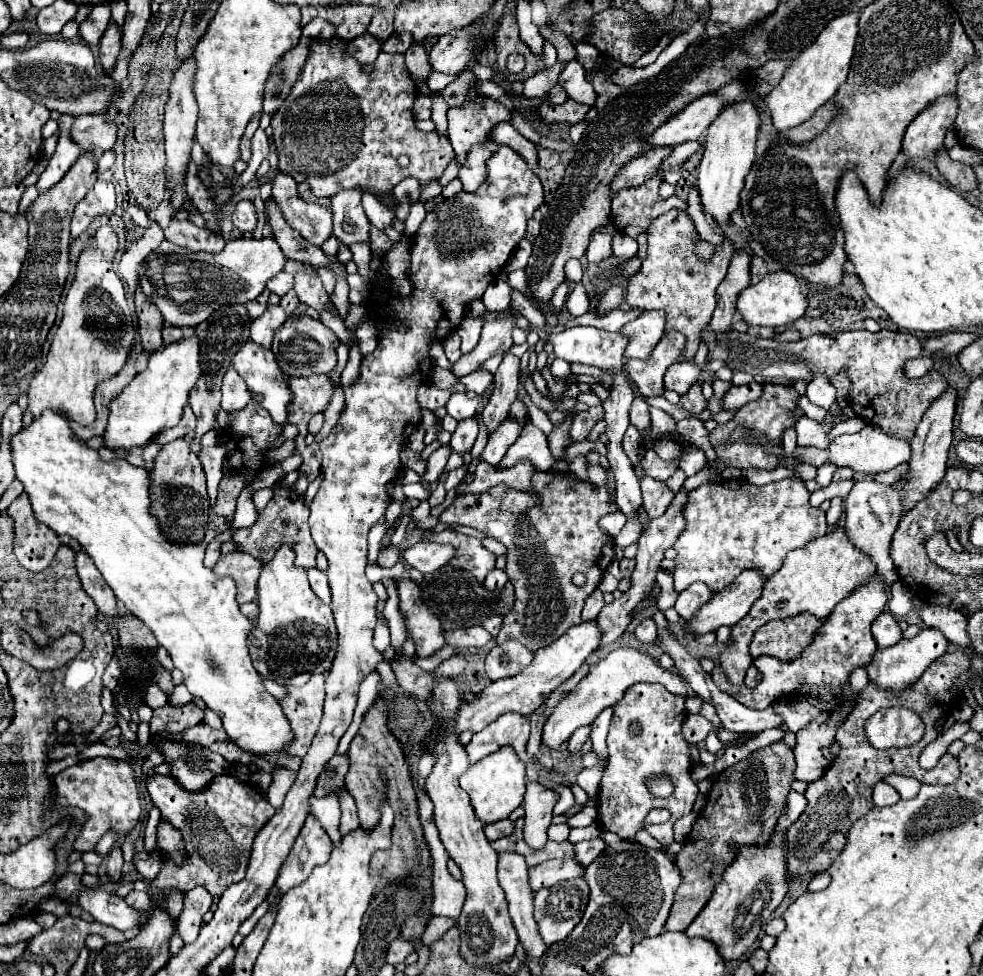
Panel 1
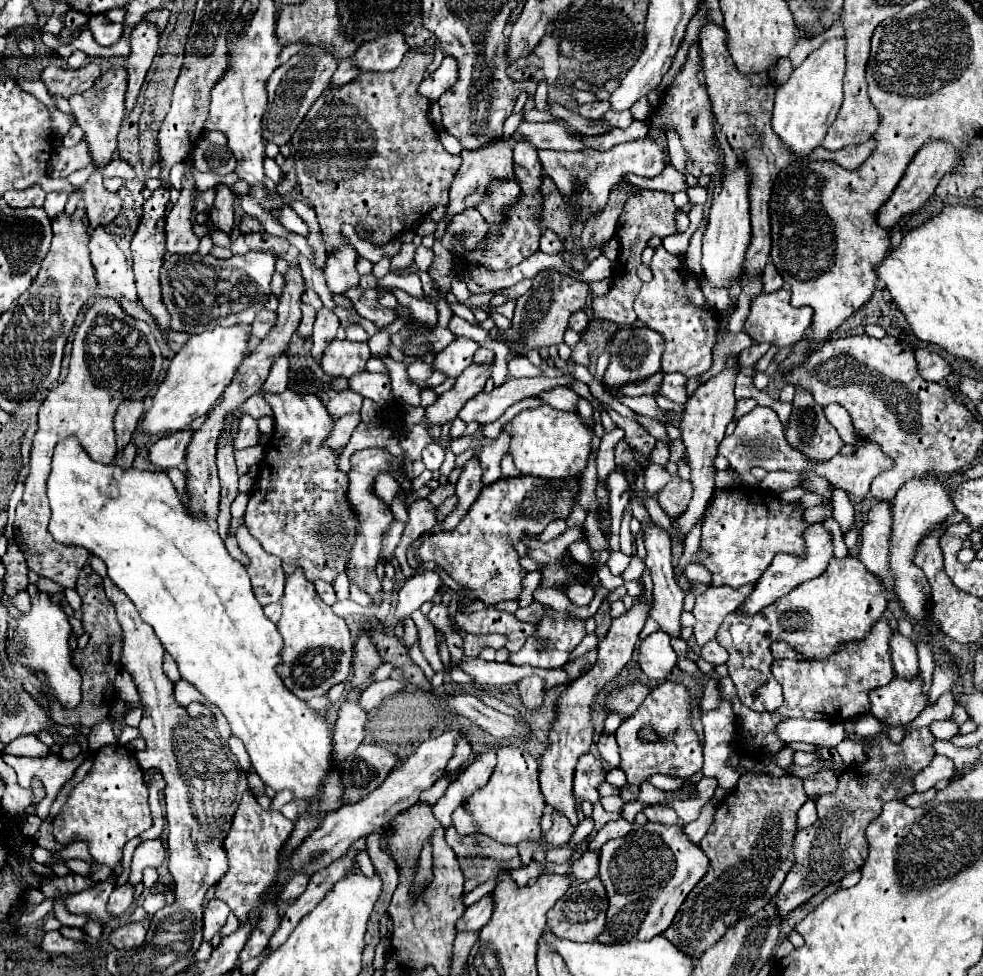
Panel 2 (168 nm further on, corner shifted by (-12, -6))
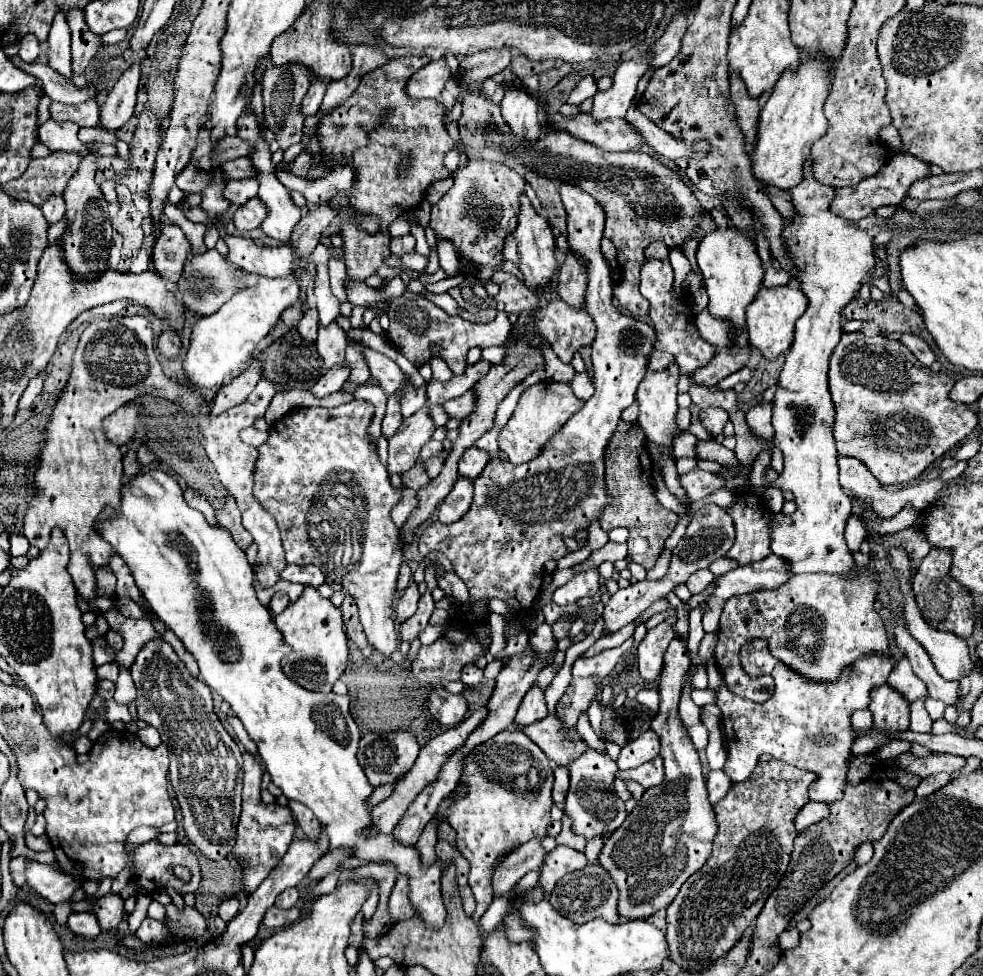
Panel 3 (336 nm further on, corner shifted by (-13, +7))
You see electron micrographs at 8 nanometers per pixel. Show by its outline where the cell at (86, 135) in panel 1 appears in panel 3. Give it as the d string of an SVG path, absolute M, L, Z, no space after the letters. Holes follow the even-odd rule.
M51 151L43 159L33 159L19 179L5 183L1 189L13 199L25 199L33 205L43 205L49 195L63 193L67 179L71 179L79 167L79 161L81 155L77 153Z

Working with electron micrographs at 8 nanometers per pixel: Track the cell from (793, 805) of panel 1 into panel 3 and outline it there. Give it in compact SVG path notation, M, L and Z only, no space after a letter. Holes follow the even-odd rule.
M809 801L801 807L801 811L797 813L797 819L795 819L795 827L797 831L801 833L805 827L809 827L811 823L817 823L819 819L825 819L827 817L827 811L829 811L829 805L827 803L819 803L819 801Z

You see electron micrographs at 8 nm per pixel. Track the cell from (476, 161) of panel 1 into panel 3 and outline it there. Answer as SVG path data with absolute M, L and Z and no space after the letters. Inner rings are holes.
M525 193L519 195L519 219L517 219L517 227L513 229L511 235L507 235L505 243L503 243L503 249L501 249L501 255L507 259L507 261L513 261L523 277L525 277L525 285L529 289L535 289L547 281L553 279L553 273L555 273L555 257L553 257L553 251L555 251L555 235L547 223L547 219L543 215L539 215L531 201L527 199Z

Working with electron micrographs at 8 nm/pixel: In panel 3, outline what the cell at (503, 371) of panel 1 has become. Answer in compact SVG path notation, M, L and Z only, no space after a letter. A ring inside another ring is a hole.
M469 447L465 451L465 455L461 457L461 461L459 461L459 475L469 477L469 479L475 479L487 467L487 463L491 461L491 457L495 457L495 455L491 455L485 449Z

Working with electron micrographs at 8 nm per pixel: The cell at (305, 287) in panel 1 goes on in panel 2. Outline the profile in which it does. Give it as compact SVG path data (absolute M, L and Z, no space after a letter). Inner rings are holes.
M320 308L316 314L316 322L314 322L314 334L312 334L312 358L318 360L318 356L322 356L322 352L326 350L326 344L330 344L330 340L336 338L336 330L338 330L340 322L338 316L334 312L330 312L328 308Z

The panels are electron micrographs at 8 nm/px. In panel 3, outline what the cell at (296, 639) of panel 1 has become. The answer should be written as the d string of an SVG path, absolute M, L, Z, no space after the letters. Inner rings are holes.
M307 585L299 599L289 603L289 607L273 619L283 633L285 643L291 645L291 653L281 663L283 673L309 691L329 693L333 683L347 669L349 661L349 639L343 629L341 611L331 601L323 599L315 587Z

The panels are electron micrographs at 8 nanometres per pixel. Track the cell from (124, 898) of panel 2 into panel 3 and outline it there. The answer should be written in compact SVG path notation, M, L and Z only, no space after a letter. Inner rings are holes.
M107 893L107 895L99 897L97 903L95 903L93 913L97 915L99 925L101 925L103 931L107 931L111 927L117 927L121 917L123 917L123 899L121 899L121 895Z

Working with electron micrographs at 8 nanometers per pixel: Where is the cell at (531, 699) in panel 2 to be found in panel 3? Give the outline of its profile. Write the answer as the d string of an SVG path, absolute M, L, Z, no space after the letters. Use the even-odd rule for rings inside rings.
M535 683L527 695L523 697L521 705L519 705L519 711L517 711L517 717L515 717L515 723L517 725L529 725L537 719L543 719L547 717L547 705L545 705L545 695L543 695L543 689Z

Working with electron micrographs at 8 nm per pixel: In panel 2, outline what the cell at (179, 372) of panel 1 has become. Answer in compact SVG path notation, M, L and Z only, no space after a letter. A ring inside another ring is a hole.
M240 326L214 328L210 332L190 336L190 340L174 356L164 382L158 386L158 392L152 398L152 408L140 422L142 432L154 436L166 430L180 430L188 426L192 420L206 416L212 404L224 394L226 386L232 382L244 358L250 354L250 336L250 328Z

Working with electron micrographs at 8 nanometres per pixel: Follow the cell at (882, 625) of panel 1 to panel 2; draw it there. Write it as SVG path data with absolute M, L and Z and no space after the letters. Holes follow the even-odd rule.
M896 634L892 636L890 646L892 646L892 662L896 676L904 680L914 680L918 674L918 656L914 642L902 634Z

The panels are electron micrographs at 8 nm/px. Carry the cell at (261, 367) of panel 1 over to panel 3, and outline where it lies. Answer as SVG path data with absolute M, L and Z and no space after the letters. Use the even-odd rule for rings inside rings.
M351 401L347 405L339 405L335 409L327 409L327 407L297 407L289 413L285 413L277 425L271 425L269 429L269 439L257 449L259 451L259 457L257 457L257 469L255 469L255 487L253 487L253 495L255 499L261 503L261 507L277 521L277 527L281 531L281 541L283 541L283 549L285 549L285 559L287 563L295 563L295 565L305 565L305 563L311 563L311 565L317 565L325 577L329 581L335 581L335 583L341 583L343 589L349 591L349 595L355 599L357 607L359 607L359 619L361 619L361 625L365 629L365 635L369 639L369 643L379 651L383 653L385 657L391 657L393 651L397 649L399 645L399 629L397 629L397 623L395 623L395 613L393 613L393 601L397 599L397 573L399 573L399 567L403 563L403 541L401 541L401 533L399 529L393 525L391 521L391 509L395 507L395 503L401 501L401 493L405 487L399 487L395 489L389 481L389 473L387 469L379 463L379 457L377 457L377 445L371 441L371 437L367 435L367 427L371 423L371 417L373 417L373 405L367 403L367 401Z

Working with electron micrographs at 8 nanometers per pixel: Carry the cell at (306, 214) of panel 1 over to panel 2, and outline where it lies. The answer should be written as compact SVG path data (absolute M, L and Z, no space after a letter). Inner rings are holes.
M352 246L328 254L324 276L326 276L326 286L332 294L344 294L346 290L358 286L360 276L356 272L356 258L358 254Z

